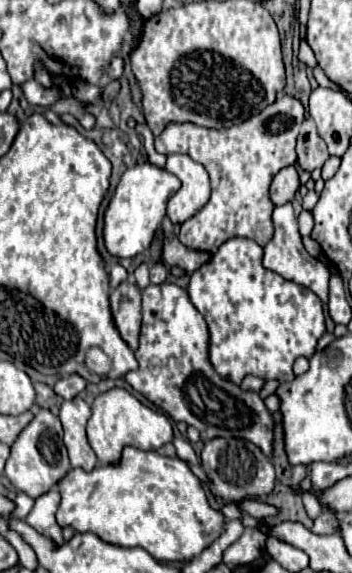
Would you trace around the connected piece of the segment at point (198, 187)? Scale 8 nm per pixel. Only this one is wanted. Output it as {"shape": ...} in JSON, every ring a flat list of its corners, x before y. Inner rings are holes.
{"shape":[[170,154,166,170,182,182,182,188,168,200,166,216,172,224,184,224,210,200,210,178,202,164,184,154]]}

